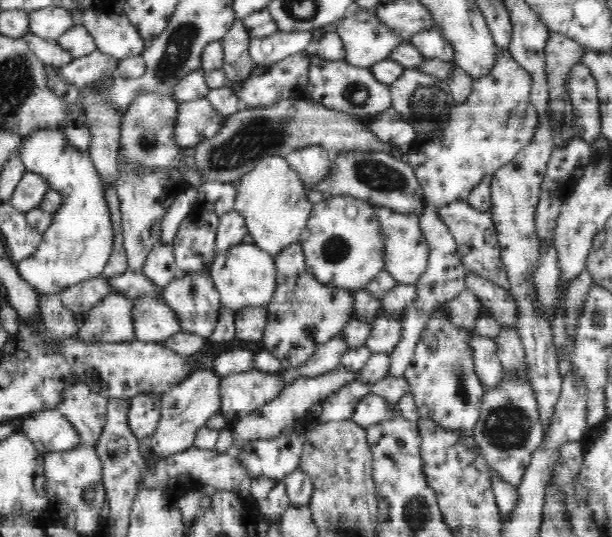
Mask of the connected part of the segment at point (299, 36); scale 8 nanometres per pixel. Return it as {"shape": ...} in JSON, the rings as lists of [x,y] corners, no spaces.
{"shape":[[[309,31],[276,32],[264,39],[253,39],[250,43],[251,59],[257,66],[270,66],[291,55],[305,53],[312,45],[314,35]]]}

